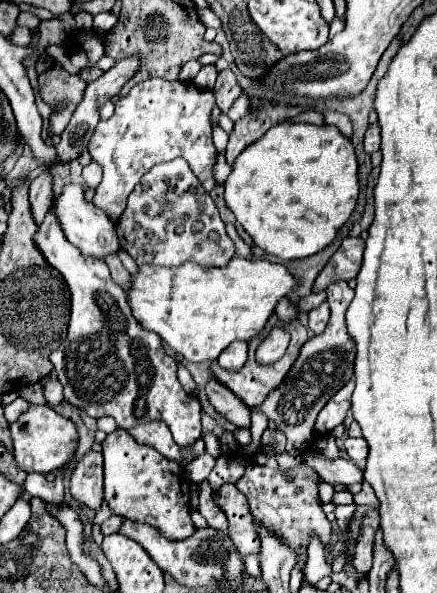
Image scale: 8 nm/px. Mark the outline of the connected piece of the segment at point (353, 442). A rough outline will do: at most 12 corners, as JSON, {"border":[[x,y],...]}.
{"border":[[346,439],[346,453],[356,465],[368,459],[368,443]]}

